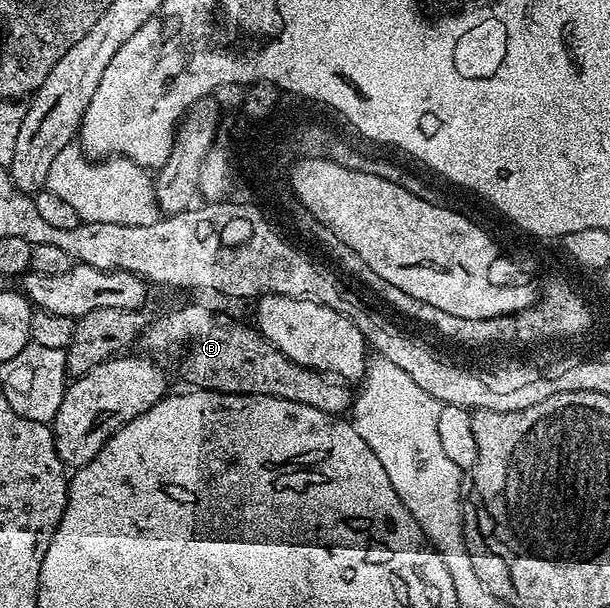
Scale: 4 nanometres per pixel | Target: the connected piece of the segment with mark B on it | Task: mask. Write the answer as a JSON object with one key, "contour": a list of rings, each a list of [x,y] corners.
{"contour":[[[182,307],[179,311],[170,311],[159,319],[151,318],[146,330],[140,336],[140,343],[147,347],[154,357],[166,355],[169,351],[178,351],[186,347],[186,356],[182,359],[183,384],[203,391],[223,391],[225,395],[267,395],[280,397],[284,401],[296,401],[300,405],[312,405],[312,409],[320,409],[329,415],[341,416],[352,407],[352,391],[345,382],[331,377],[321,371],[313,371],[307,367],[296,365],[280,349],[275,347],[258,332],[257,326],[246,323],[233,323],[226,315],[217,315],[214,311],[205,311],[202,307]]]}

